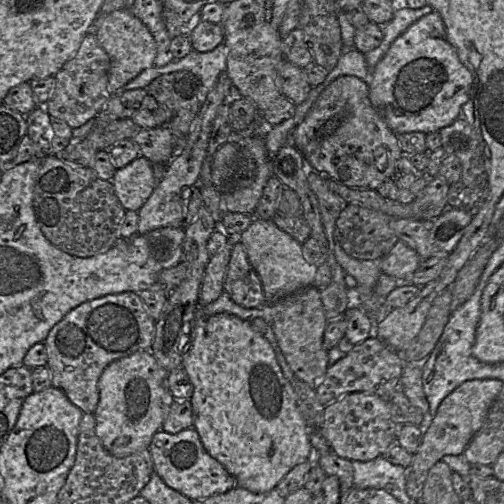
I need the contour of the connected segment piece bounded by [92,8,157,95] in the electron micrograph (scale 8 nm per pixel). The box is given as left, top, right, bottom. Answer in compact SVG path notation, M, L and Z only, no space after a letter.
M123 8L106 15L99 14L92 31L110 59L108 87L112 95L119 94L127 83L154 66L157 55L155 39L146 25L129 9Z

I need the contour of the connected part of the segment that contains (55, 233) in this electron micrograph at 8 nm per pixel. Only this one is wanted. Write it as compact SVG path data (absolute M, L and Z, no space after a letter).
M51 154L42 160L34 183L33 209L44 236L57 248L77 257L92 257L108 251L121 238L120 229L126 215L112 180L103 180L92 168L69 163L61 155Z

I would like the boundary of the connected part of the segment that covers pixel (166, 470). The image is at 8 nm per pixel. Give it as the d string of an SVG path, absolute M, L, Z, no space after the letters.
M194 427L184 429L176 434L170 434L163 429L157 431L152 438L149 451L154 471L169 487L192 501L222 494L237 486L235 478L206 451Z

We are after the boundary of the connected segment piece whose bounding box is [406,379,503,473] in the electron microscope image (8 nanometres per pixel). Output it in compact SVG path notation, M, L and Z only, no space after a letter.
M498 379L469 380L458 386L440 404L436 413L429 417L420 447L413 454L408 471L424 472L446 455L463 454L467 445L483 426L489 409L498 396L503 382Z

